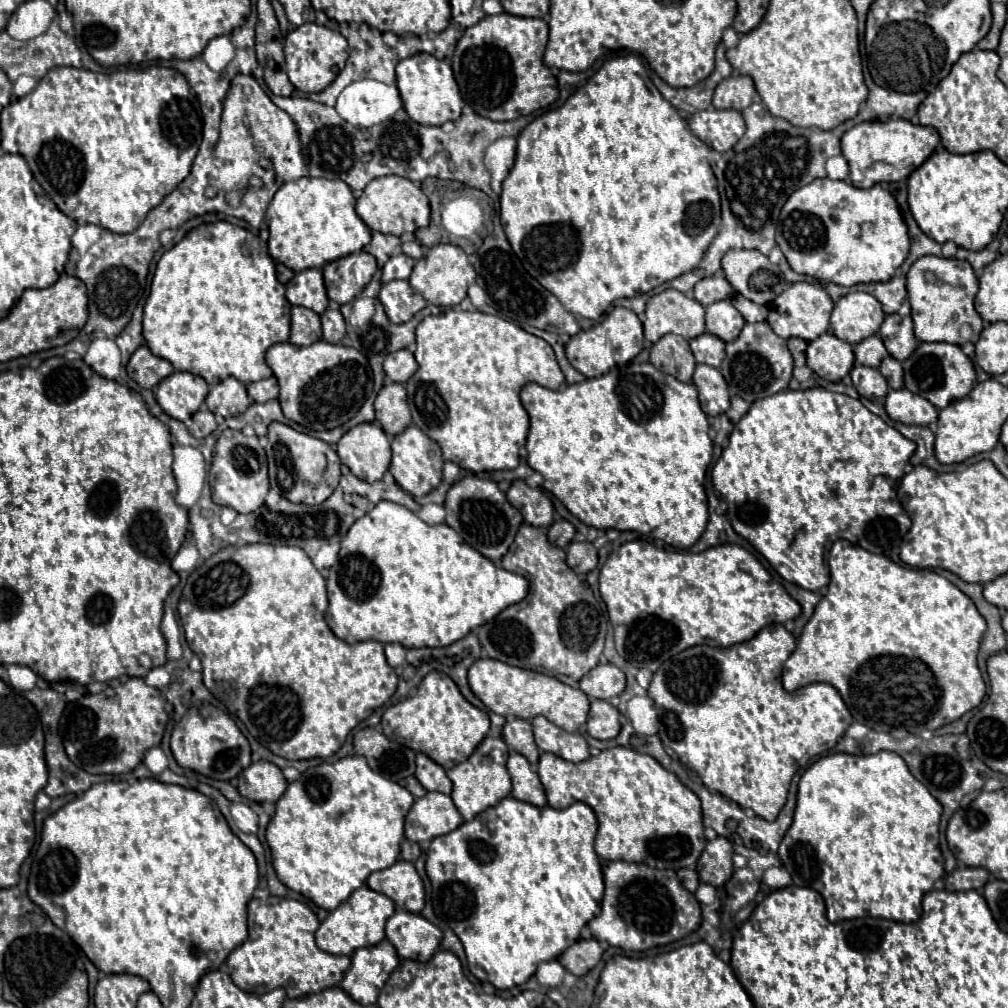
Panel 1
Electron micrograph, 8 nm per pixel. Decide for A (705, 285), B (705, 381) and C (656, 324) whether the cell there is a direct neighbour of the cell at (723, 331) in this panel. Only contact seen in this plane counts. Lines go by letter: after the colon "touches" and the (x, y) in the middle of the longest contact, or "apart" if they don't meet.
A: touches (717, 300)
B: apart
C: touches (705, 318)

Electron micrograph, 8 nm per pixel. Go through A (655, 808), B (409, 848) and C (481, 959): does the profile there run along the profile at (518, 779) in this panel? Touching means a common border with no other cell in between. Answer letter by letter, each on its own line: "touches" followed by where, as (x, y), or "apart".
A: touches (542, 785)
B: apart
C: touches (528, 802)

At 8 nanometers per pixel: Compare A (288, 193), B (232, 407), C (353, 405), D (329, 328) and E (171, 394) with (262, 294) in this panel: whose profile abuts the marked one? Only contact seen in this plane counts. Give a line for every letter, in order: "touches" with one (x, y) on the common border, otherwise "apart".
A: touches (270, 254)
B: touches (226, 378)
C: touches (265, 355)
D: apart
E: touches (194, 374)

